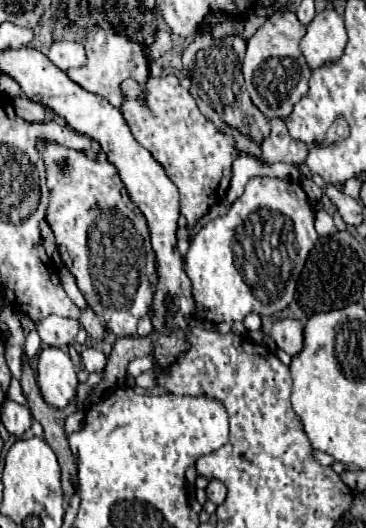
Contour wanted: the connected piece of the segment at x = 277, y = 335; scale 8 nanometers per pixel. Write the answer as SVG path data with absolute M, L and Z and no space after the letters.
M280 319L272 325L270 337L276 341L280 349L284 349L290 355L300 353L302 349L302 339L304 339L304 325L296 319Z

